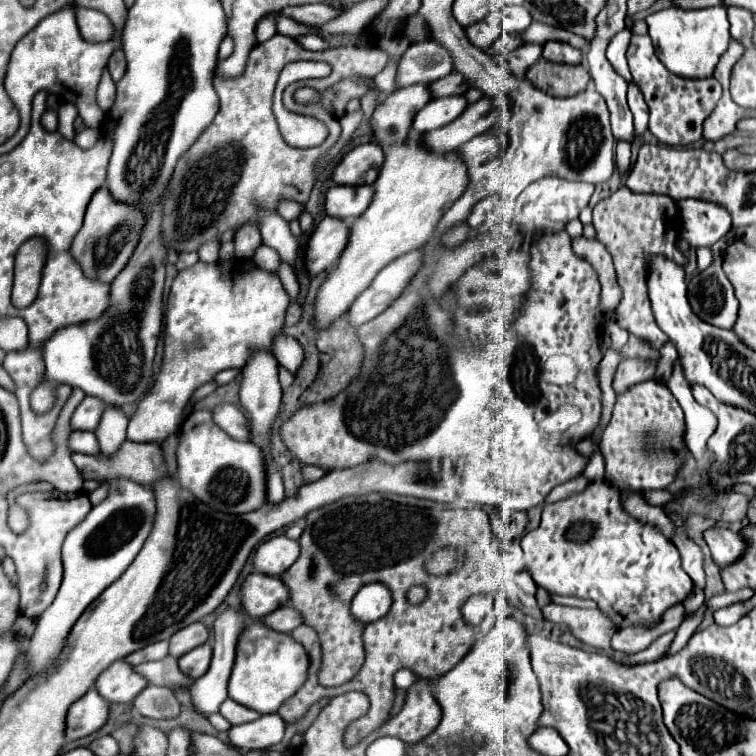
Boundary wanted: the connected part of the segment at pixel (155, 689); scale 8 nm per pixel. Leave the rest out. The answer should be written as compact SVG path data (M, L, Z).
M149 684L133 702L139 714L147 718L177 718L181 712L181 704L169 688Z

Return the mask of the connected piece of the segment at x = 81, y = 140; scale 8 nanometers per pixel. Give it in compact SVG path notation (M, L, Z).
M85 128L76 133L75 143L82 148L91 148L100 136L99 130Z

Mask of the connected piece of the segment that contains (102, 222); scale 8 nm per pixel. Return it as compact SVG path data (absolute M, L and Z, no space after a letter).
M99 188L87 206L83 228L73 238L69 252L87 278L95 278L99 282L111 284L113 278L121 272L121 268L127 264L129 256L133 254L133 248L139 242L137 236L141 232L141 224L143 218L137 208L115 202L105 188Z

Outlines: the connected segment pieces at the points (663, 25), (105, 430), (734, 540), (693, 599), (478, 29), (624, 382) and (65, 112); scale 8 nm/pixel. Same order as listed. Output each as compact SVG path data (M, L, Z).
M671 6L647 16L645 22L649 26L649 36L653 40L657 58L667 66L669 72L683 78L709 78L731 40L725 6L701 10L681 10Z
M105 406L101 422L95 430L95 436L99 440L103 454L113 454L121 446L121 442L125 440L127 422L129 422L129 418L125 416L125 412L121 408Z
M711 526L703 532L703 538L709 544L711 556L719 566L725 566L725 564L737 560L741 556L741 552L745 550L745 540L727 528Z
M695 588L695 590L691 592L691 596L683 602L683 606L685 606L687 614L689 614L689 612L693 612L695 608L699 608L701 604L703 604L703 590L701 590L701 588Z
M475 22L475 24L467 26L467 28L465 28L465 34L467 34L469 42L471 42L473 46L477 46L479 50L491 48L491 44L493 44L493 40L495 40L495 34L489 38L489 24L485 24L485 22Z
M625 360L619 364L615 380L613 380L613 388L617 394L625 392L629 386L649 380L655 374L655 364L649 364L645 360Z
M63 104L59 110L57 110L57 114L59 114L59 132L67 138L67 140L73 140L73 136L75 136L75 130L73 130L73 122L77 118L77 108L75 108L75 104Z

